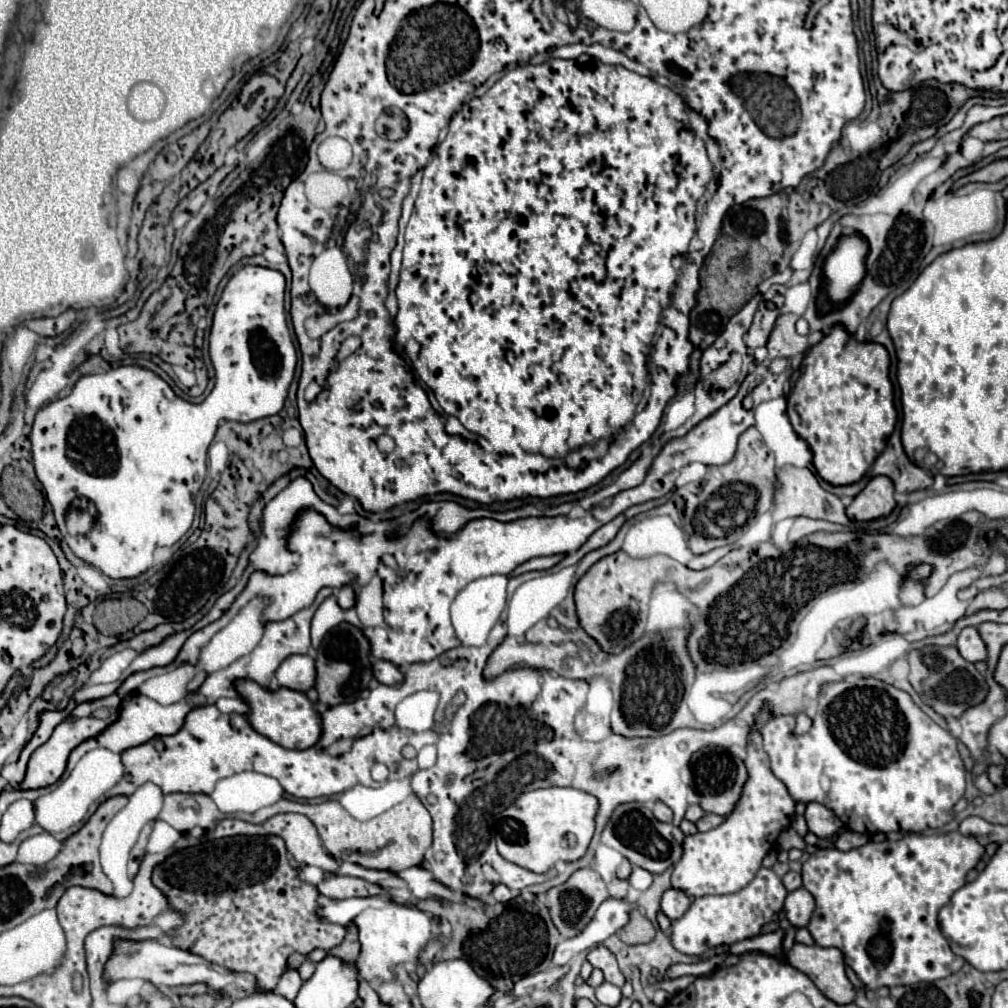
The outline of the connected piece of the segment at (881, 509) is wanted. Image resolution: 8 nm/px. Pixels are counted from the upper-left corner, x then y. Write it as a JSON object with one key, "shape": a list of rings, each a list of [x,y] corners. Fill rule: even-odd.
{"shape":[[[874,476],[866,488],[854,496],[852,504],[846,508],[850,520],[874,520],[886,516],[896,506],[894,484],[888,476]]]}

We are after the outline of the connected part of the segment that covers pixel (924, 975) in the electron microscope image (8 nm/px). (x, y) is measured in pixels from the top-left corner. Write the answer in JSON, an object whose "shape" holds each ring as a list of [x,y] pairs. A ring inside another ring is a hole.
{"shape":[[[948,832],[948,834],[934,834],[934,836],[922,836],[922,834],[906,834],[902,840],[898,842],[890,842],[890,840],[884,840],[884,842],[866,842],[864,846],[860,848],[854,848],[854,850],[848,850],[848,852],[840,852],[836,848],[830,848],[830,850],[816,850],[814,854],[810,854],[810,858],[804,862],[802,866],[802,882],[804,882],[804,888],[814,896],[816,900],[816,910],[812,912],[812,918],[808,922],[808,930],[814,938],[814,942],[818,946],[834,946],[838,950],[842,950],[844,954],[844,962],[858,974],[860,982],[864,982],[864,986],[868,986],[872,992],[876,992],[880,986],[904,986],[904,984],[918,984],[918,982],[934,982],[938,978],[946,978],[954,972],[958,972],[962,968],[962,958],[956,956],[950,946],[948,946],[948,940],[942,936],[940,932],[940,926],[938,926],[938,910],[952,898],[952,894],[964,886],[964,878],[968,874],[968,870],[972,870],[978,860],[982,858],[984,854],[984,846],[980,846],[976,842],[976,838],[972,836],[962,836],[960,832]]]}

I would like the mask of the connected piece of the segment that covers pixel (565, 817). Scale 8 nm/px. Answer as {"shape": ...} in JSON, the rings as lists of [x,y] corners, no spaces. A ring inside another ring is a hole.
{"shape":[[[542,788],[516,796],[494,820],[494,840],[498,852],[508,862],[534,872],[546,872],[556,860],[578,860],[584,856],[592,834],[598,800],[576,788]]]}

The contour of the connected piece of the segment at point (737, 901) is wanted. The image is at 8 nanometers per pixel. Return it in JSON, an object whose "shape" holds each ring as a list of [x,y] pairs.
{"shape":[[[762,868],[758,870],[758,874],[748,886],[744,886],[734,894],[694,898],[690,908],[684,912],[684,916],[678,920],[672,920],[670,942],[676,950],[684,954],[700,956],[720,944],[734,944],[744,938],[756,936],[760,934],[762,926],[770,922],[772,914],[782,910],[786,894],[788,892],[782,886],[782,880],[770,868]]]}

